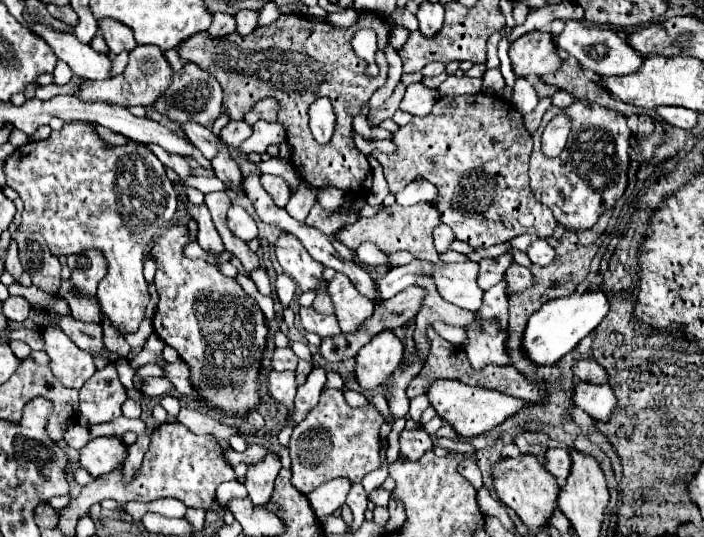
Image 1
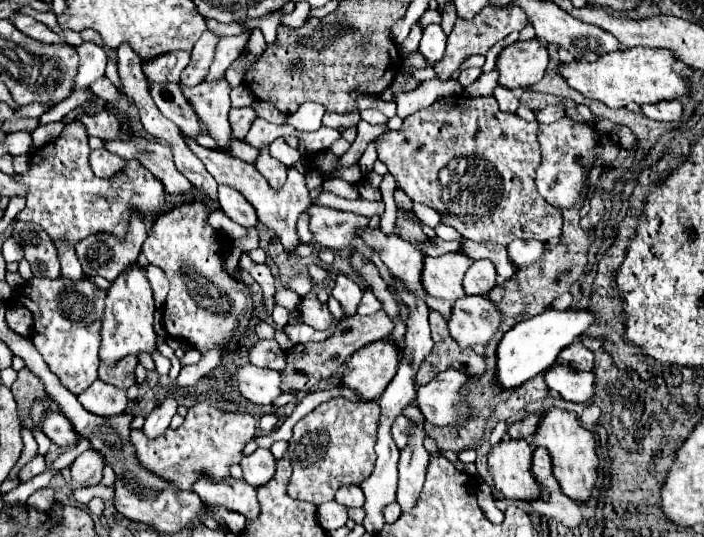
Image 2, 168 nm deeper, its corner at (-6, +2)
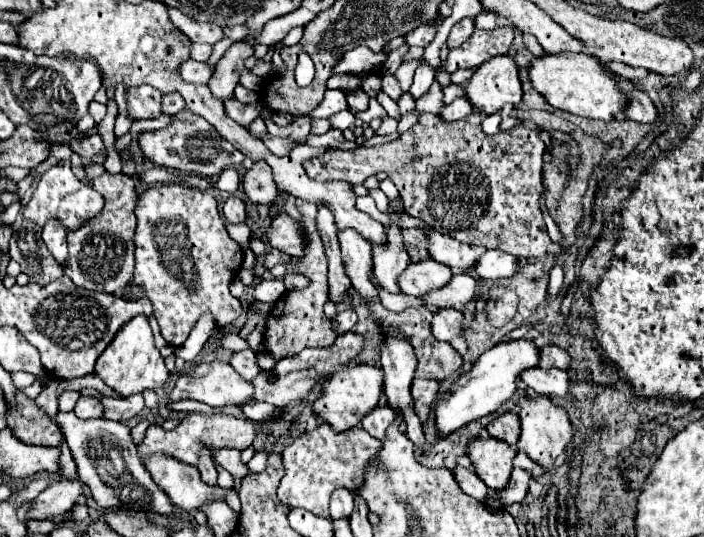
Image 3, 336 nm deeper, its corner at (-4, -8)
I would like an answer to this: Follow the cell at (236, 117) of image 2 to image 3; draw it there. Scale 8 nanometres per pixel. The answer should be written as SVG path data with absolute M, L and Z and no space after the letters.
M227 98L227 102L223 102L225 112L229 118L233 118L235 122L239 122L241 126L249 126L257 116L261 116L261 106L259 104L241 104L235 98Z

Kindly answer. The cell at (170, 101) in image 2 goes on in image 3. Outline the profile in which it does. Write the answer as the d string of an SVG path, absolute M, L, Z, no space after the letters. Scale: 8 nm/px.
M137 86L127 88L127 118L141 120L141 118L157 118L161 116L161 92L153 90L151 86Z

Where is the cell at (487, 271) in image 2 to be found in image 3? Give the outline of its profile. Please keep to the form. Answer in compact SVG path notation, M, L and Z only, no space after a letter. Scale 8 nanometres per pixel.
M453 274L451 282L439 290L431 290L431 294L425 294L421 300L427 306L437 308L463 308L467 302L473 300L477 292L477 280L471 274Z

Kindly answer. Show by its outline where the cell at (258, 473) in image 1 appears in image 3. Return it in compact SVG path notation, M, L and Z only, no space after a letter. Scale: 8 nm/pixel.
M217 450L217 452L213 454L213 460L215 460L215 464L223 466L225 470L229 470L229 472L233 474L233 478L239 478L239 480L241 480L243 476L249 474L249 470L247 470L247 466L241 462L241 456L239 456L237 450Z

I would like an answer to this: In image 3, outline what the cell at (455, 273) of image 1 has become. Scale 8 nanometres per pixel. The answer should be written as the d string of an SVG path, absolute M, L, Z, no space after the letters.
M419 260L411 262L403 274L399 276L399 290L409 296L421 296L431 288L441 288L451 280L451 268L433 262L433 260Z

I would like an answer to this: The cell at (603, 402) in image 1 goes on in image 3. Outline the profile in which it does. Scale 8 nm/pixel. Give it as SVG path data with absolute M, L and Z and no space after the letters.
M535 366L531 370L525 370L519 378L525 382L525 386L535 390L537 394L545 394L551 398L567 396L567 390L571 388L571 382L565 370L551 370L551 368L541 370L539 366Z

